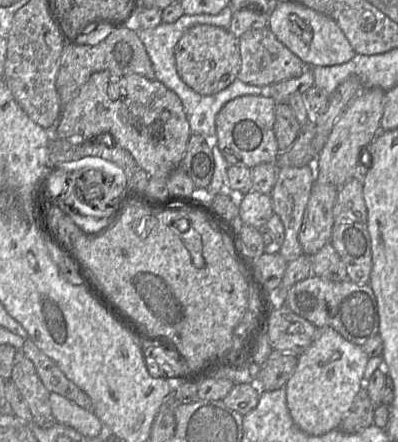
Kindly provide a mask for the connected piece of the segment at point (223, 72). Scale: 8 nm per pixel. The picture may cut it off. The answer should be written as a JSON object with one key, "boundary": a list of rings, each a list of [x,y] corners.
{"boundary":[[[200,24],[187,29],[175,47],[176,69],[182,81],[201,95],[213,95],[232,84],[240,70],[239,39],[228,29]]]}

